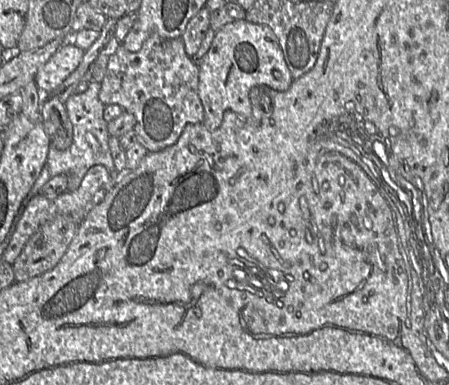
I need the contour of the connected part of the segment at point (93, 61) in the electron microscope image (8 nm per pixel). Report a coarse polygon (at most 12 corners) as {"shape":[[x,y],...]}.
{"shape":[[107,19],[77,69],[42,98],[64,104],[81,83],[101,83],[110,57],[121,44],[117,20]]}

